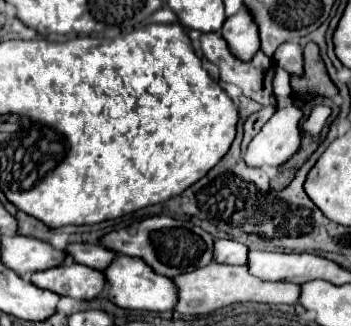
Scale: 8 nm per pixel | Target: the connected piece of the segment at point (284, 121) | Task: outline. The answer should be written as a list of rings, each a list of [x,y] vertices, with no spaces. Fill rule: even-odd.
[[[275,69],[275,79],[273,79],[273,89],[275,89],[275,97],[277,97],[277,111],[275,115],[263,125],[263,129],[257,133],[257,137],[253,137],[253,141],[249,143],[243,161],[249,167],[261,167],[261,165],[273,165],[279,167],[283,165],[297,149],[299,149],[299,141],[301,141],[301,119],[303,119],[303,111],[297,109],[291,101],[291,87],[289,87],[289,73],[285,73],[285,69]]]

